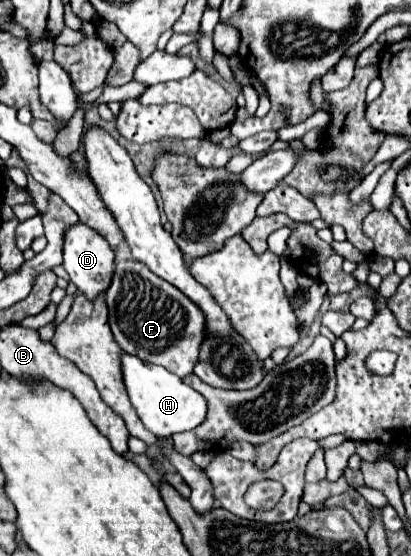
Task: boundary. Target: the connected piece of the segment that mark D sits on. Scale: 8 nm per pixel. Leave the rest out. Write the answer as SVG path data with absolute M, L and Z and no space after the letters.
M75 223L73 227L67 227L63 235L63 267L69 273L75 287L83 295L87 295L87 299L95 299L101 291L109 287L115 269L113 263L115 263L115 253L105 237L101 237L85 223Z

